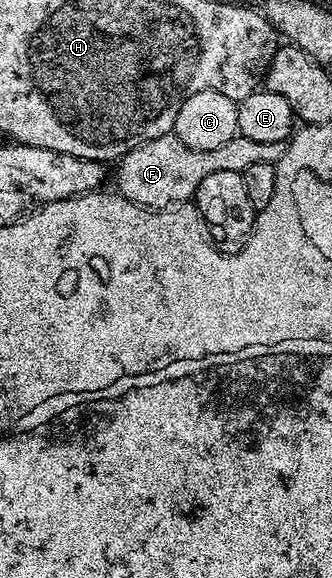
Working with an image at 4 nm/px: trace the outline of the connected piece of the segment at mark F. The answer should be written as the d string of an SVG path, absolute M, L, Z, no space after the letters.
M174 133L163 135L120 156L115 164L115 190L139 207L166 211L170 207L187 204L205 177L213 173L243 173L250 169L250 165L276 164L287 148L285 141L250 141L250 137L242 137L238 133L226 141L226 145L218 145L218 149L190 149L190 145L183 143Z

